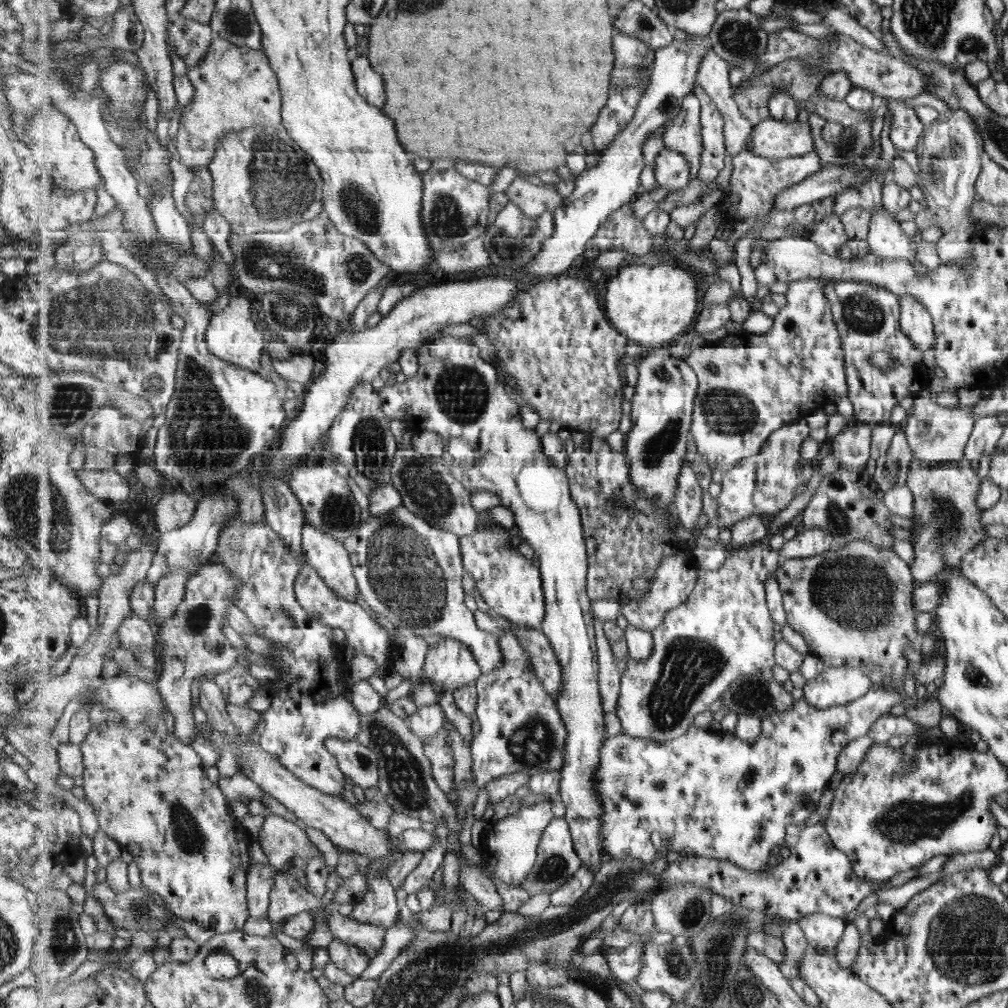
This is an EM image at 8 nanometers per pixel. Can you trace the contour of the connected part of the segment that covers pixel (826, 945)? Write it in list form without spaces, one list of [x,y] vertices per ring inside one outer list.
[[[818,912],[817,914],[806,914],[801,917],[798,924],[804,932],[809,947],[825,955],[835,956],[837,954],[837,944],[847,924],[844,917],[833,917]]]

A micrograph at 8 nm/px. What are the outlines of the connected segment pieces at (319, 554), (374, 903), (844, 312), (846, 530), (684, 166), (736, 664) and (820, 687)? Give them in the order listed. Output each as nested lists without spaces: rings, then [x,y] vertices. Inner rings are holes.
[[[304,517],[303,548],[308,563],[340,597],[347,601],[357,600],[358,581],[347,548],[324,530],[317,530]]]
[[[373,861],[365,869],[363,875],[368,891],[364,898],[353,906],[351,916],[355,920],[387,928],[398,922],[401,906],[395,896],[395,888],[381,874],[382,868],[391,865],[391,861]]]
[[[844,281],[825,286],[825,291],[846,351],[846,377],[850,386],[847,398],[853,402],[854,416],[859,423],[887,423],[891,410],[901,399],[913,397],[927,384],[922,351],[902,332],[901,304],[894,292],[874,283]],[[881,350],[892,358],[891,369],[883,371],[872,363],[872,354]]]
[[[840,469],[823,476],[819,488],[798,519],[803,521],[805,529],[824,528],[830,532],[833,535],[835,551],[845,550],[847,544],[854,540],[867,540],[871,542],[871,546],[875,544],[877,550],[893,552],[894,540],[887,534],[887,529],[893,527],[889,526],[887,521],[888,513],[880,490],[867,476],[863,475],[855,479]]]
[[[663,148],[655,158],[654,173],[660,188],[669,192],[683,190],[691,181],[689,161],[678,150]]]
[[[766,540],[755,542],[753,545],[745,545],[733,550],[732,555],[729,555],[726,563],[719,570],[699,570],[698,584],[695,585],[694,592],[676,609],[671,609],[667,612],[663,624],[659,625],[652,633],[654,638],[653,654],[645,660],[638,661],[631,657],[628,660],[627,670],[622,674],[622,689],[620,699],[618,700],[618,708],[616,714],[621,722],[622,733],[635,736],[635,738],[647,738],[655,740],[655,742],[671,742],[673,739],[681,738],[688,734],[690,726],[693,725],[693,720],[697,714],[708,710],[709,706],[722,698],[723,693],[746,674],[764,673],[767,674],[770,668],[776,664],[775,649],[778,644],[775,640],[775,621],[772,617],[770,606],[767,600],[766,580],[779,568],[783,556],[777,550],[771,550],[771,546]]]
[[[825,667],[817,676],[806,681],[803,698],[815,708],[825,710],[865,697],[873,686],[870,673],[855,667]]]

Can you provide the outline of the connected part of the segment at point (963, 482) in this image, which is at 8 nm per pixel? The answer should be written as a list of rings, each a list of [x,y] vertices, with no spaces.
[[[912,457],[904,484],[912,493],[913,545],[911,576],[920,583],[935,581],[946,566],[958,568],[962,558],[986,539],[984,526],[979,521],[982,510],[976,505],[980,480],[965,459],[947,464],[926,465]]]

